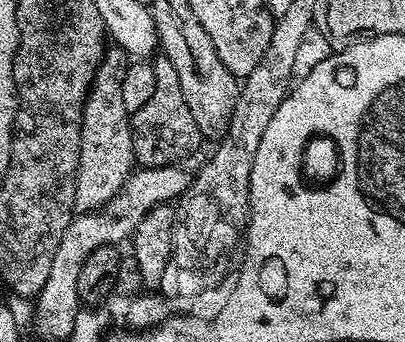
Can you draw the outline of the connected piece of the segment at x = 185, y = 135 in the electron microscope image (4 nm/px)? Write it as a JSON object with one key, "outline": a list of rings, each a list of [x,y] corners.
{"outline":[[[163,53],[158,54],[151,64],[155,73],[155,89],[147,103],[131,115],[133,157],[141,167],[168,167],[188,153],[193,138],[198,138],[199,132],[195,117],[191,117],[191,109],[187,109],[187,97],[183,97],[175,65],[171,65]]]}

